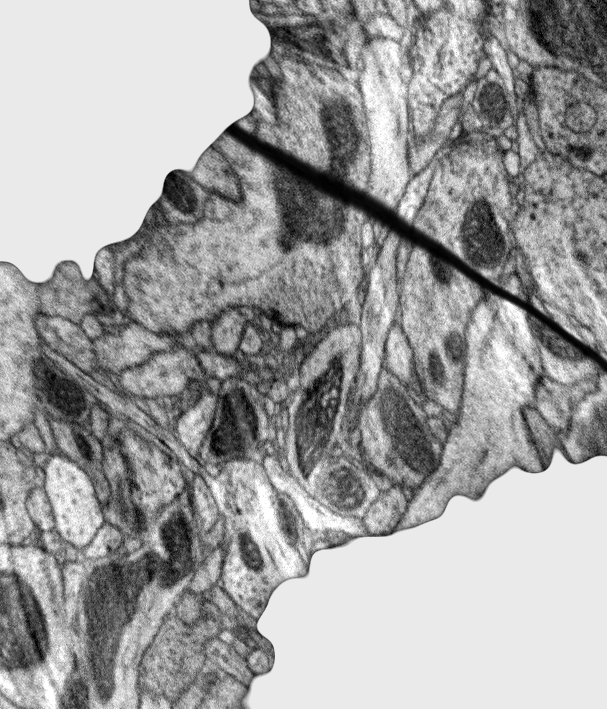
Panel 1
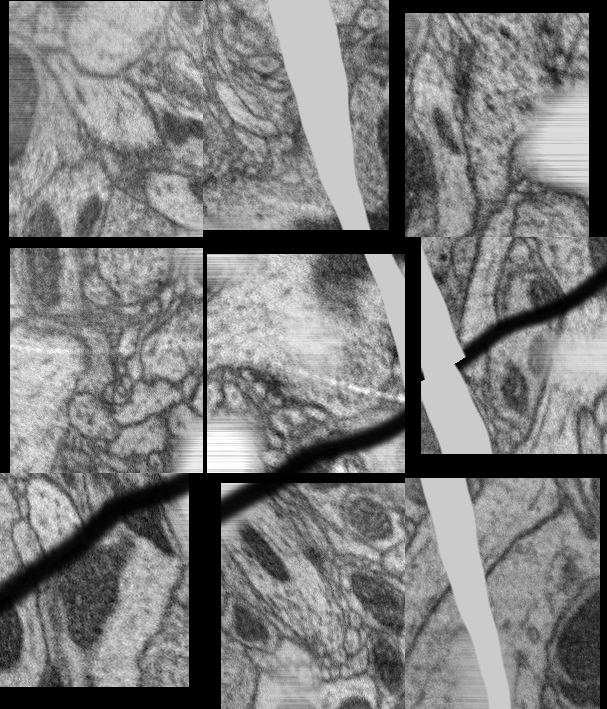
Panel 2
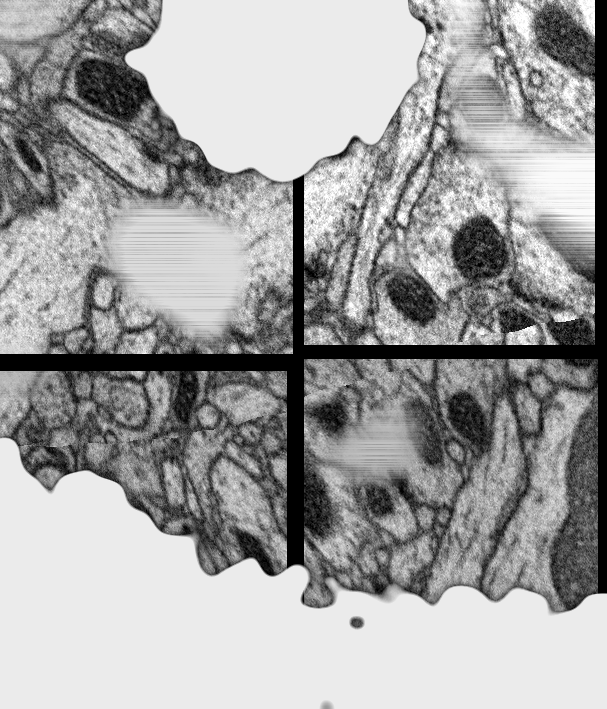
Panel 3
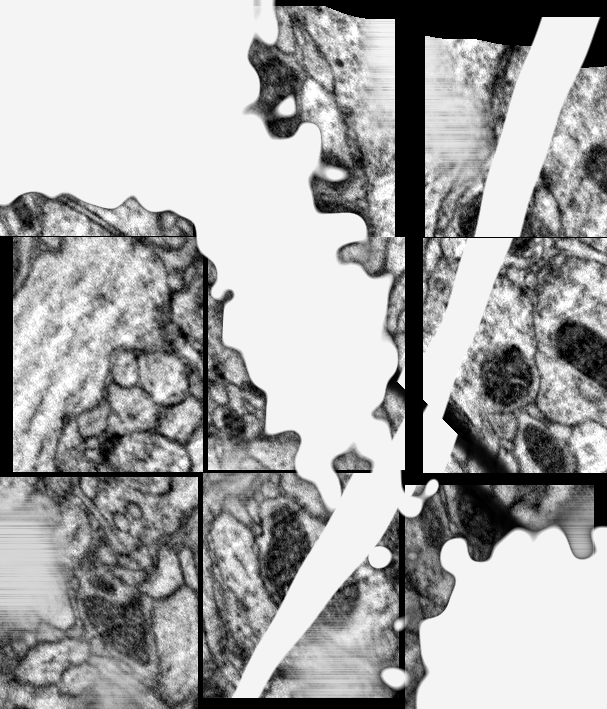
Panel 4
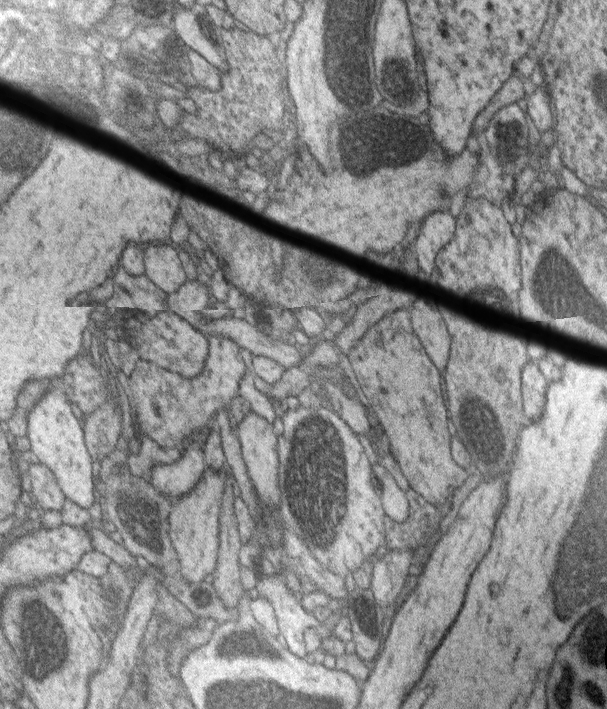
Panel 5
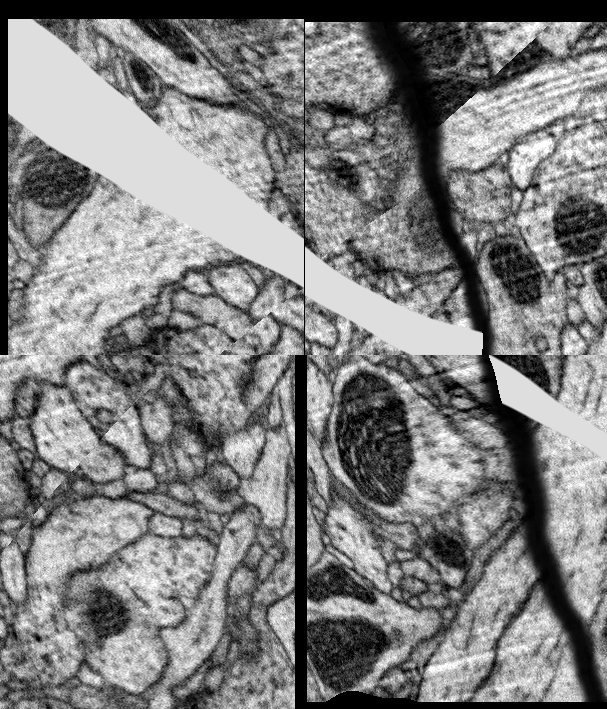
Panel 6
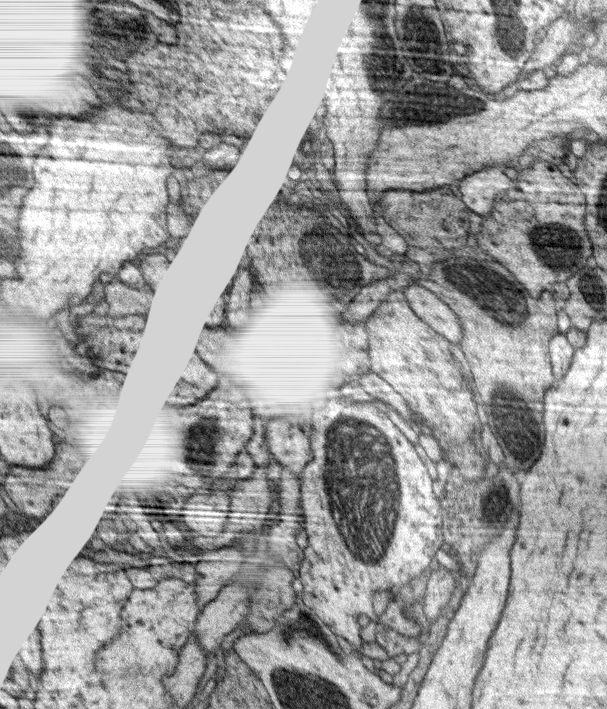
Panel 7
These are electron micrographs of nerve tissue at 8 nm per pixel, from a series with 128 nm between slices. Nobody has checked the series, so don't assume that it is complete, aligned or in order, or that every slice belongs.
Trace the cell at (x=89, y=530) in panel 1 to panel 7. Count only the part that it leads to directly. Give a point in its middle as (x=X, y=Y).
(x=14, y=416)

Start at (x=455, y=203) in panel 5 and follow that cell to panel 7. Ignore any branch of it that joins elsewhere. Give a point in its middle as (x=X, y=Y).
(x=485, y=184)

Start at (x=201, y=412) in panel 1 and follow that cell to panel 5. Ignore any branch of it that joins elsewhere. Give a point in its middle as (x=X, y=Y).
(x=179, y=479)

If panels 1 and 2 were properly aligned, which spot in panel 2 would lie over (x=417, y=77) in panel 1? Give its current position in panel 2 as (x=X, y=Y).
(x=460, y=109)

